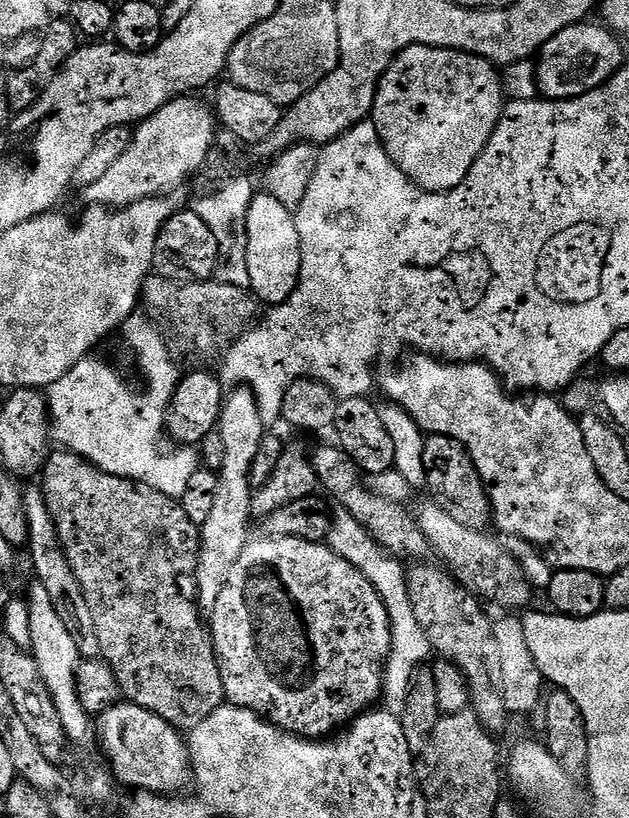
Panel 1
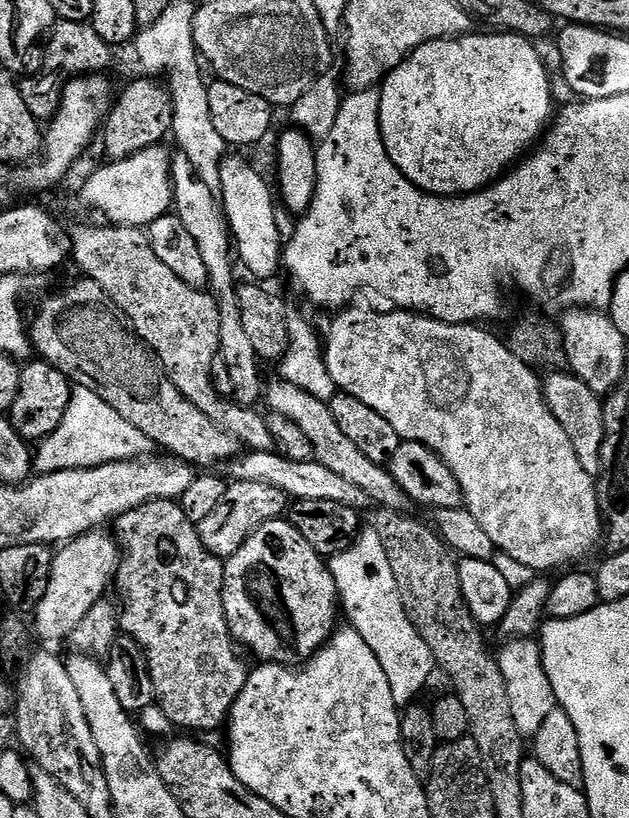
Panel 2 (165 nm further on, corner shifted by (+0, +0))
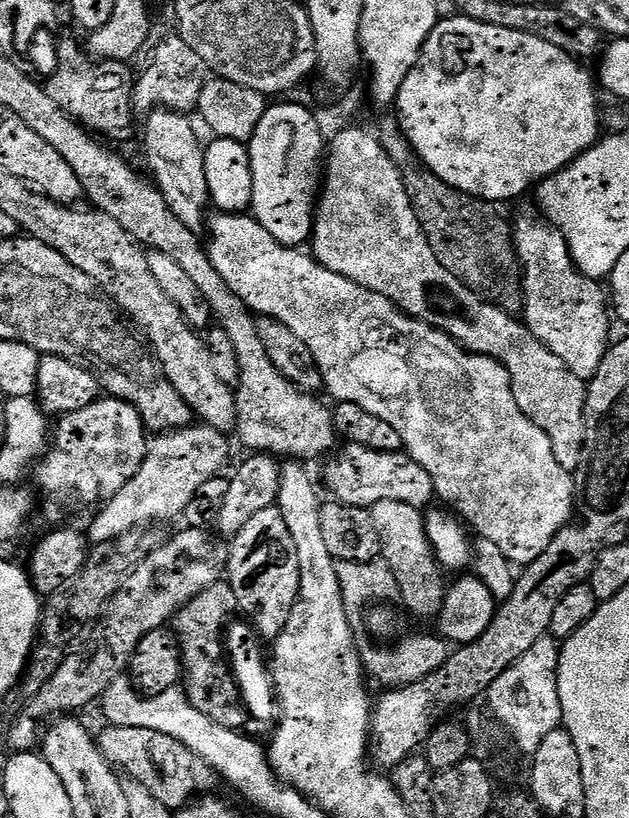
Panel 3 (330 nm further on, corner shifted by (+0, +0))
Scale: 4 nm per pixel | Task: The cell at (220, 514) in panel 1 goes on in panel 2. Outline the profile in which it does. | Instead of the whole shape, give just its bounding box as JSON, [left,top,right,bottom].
[172,154,266,406]

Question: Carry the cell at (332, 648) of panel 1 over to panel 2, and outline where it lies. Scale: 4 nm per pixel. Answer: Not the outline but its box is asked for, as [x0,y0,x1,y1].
[224,519,338,666]

